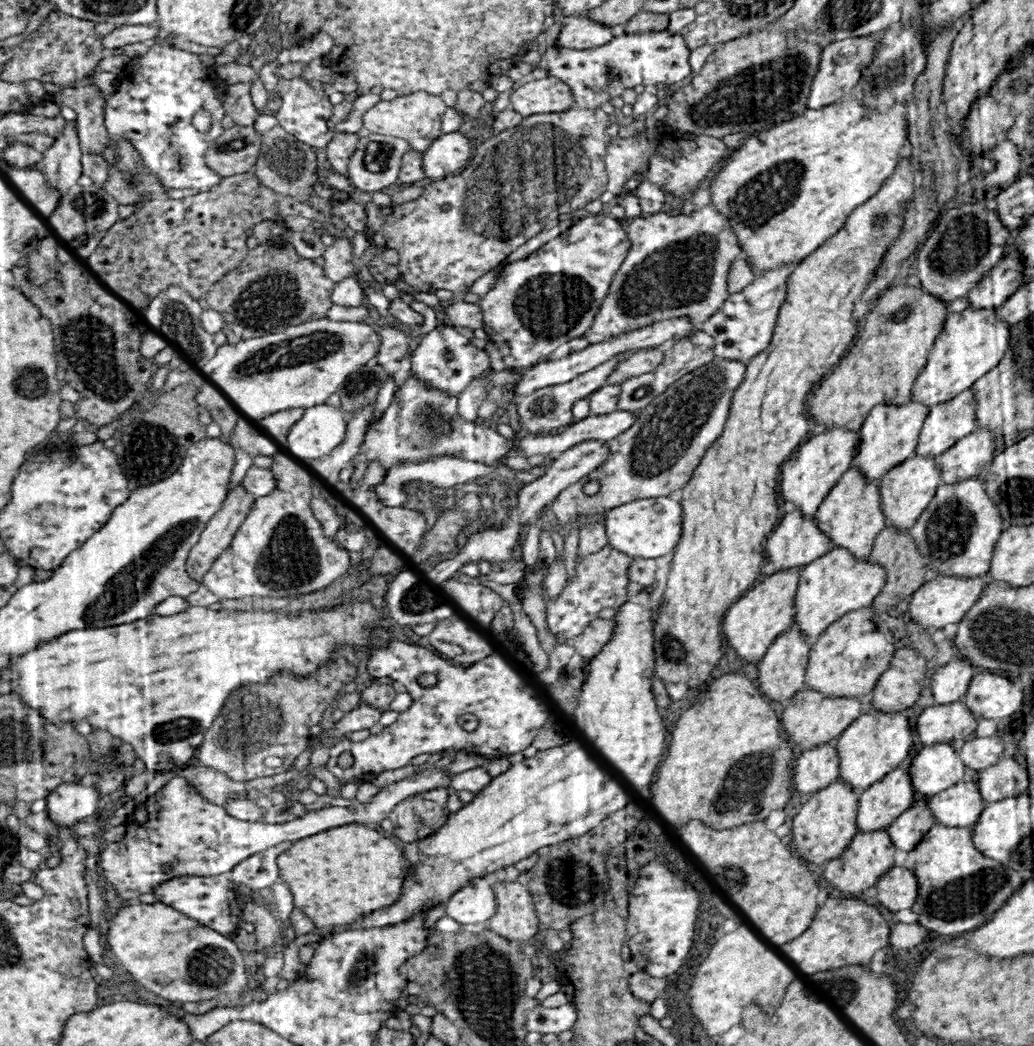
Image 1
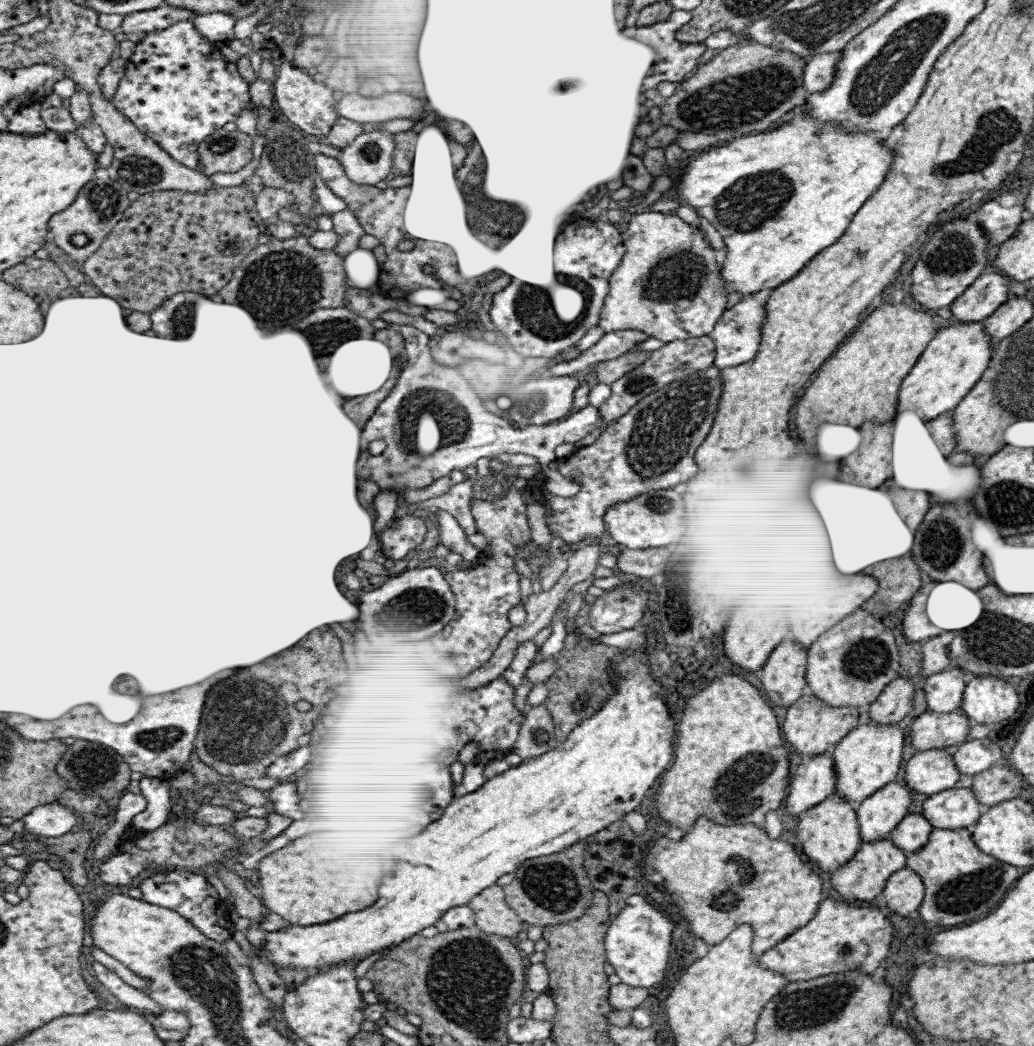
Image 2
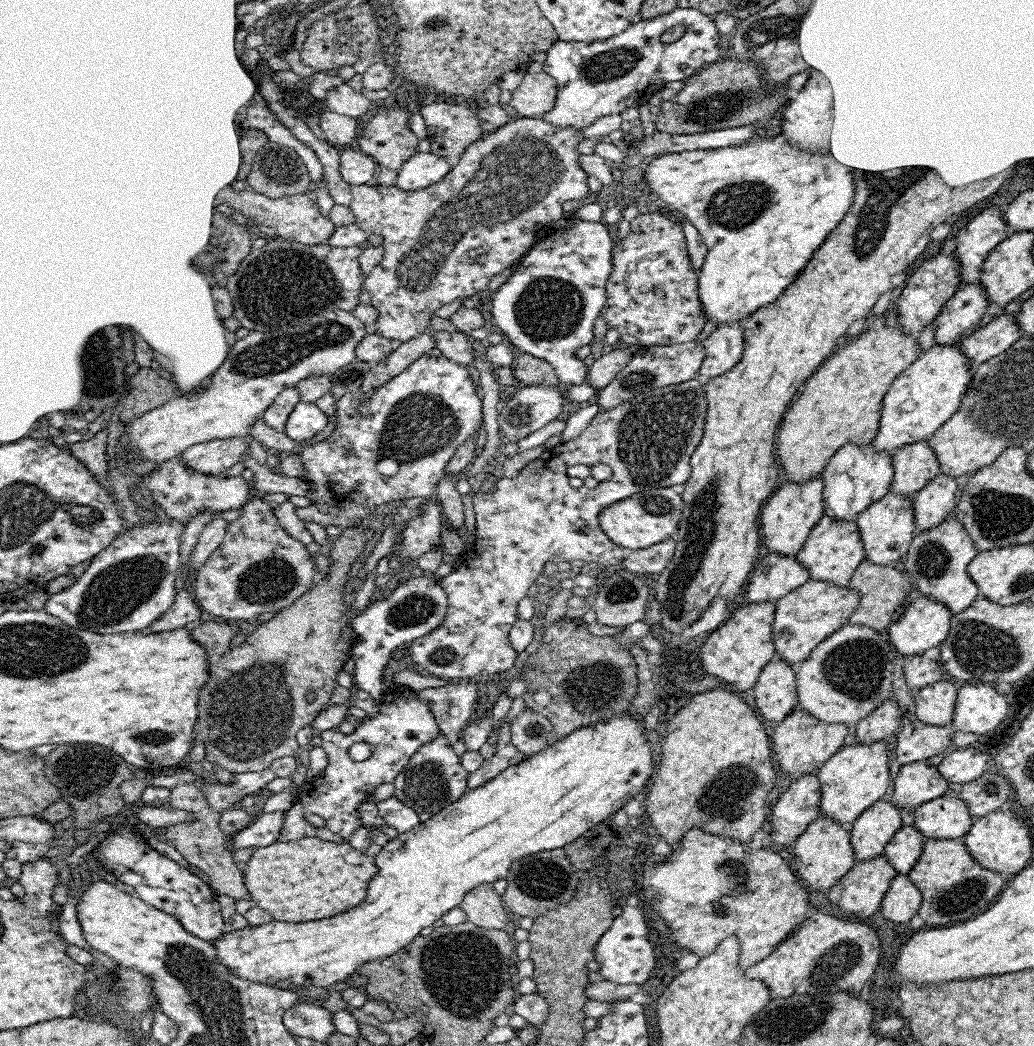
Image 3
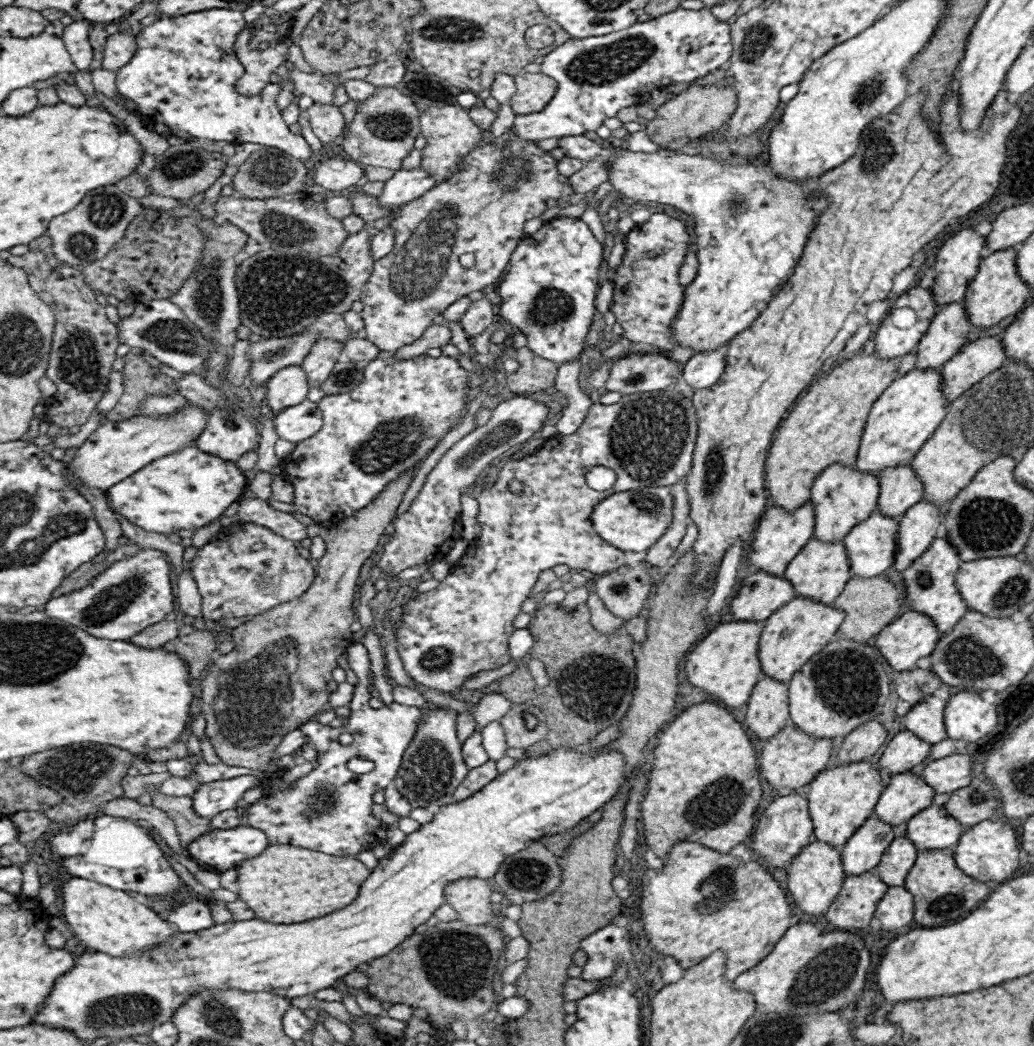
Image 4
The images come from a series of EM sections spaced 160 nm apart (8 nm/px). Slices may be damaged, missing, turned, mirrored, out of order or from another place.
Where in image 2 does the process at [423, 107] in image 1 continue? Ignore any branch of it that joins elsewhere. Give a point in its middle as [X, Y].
[352, 106]

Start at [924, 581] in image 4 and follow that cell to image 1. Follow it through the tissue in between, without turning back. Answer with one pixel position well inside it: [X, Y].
[956, 535]

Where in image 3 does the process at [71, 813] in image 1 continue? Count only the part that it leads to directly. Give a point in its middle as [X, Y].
[19, 829]

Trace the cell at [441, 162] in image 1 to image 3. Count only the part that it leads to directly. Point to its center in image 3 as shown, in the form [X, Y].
[424, 169]

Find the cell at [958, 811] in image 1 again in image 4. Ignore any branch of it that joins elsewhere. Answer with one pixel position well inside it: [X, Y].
[932, 829]

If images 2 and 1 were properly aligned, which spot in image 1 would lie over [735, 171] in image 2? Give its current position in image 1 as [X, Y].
[732, 174]

